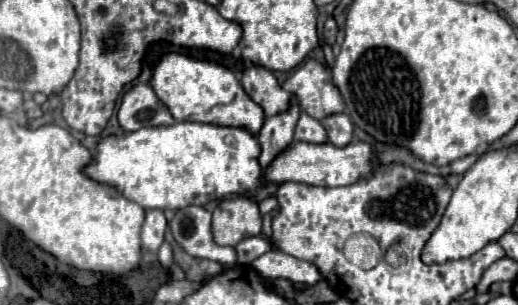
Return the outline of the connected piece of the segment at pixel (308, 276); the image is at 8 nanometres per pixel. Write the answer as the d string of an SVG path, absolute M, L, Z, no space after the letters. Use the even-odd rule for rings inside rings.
M272 250L266 252L264 256L256 258L252 262L252 266L268 280L276 280L276 278L284 278L290 282L304 282L304 284L316 284L322 280L318 268L310 262L298 260L294 256L288 256L280 250Z

